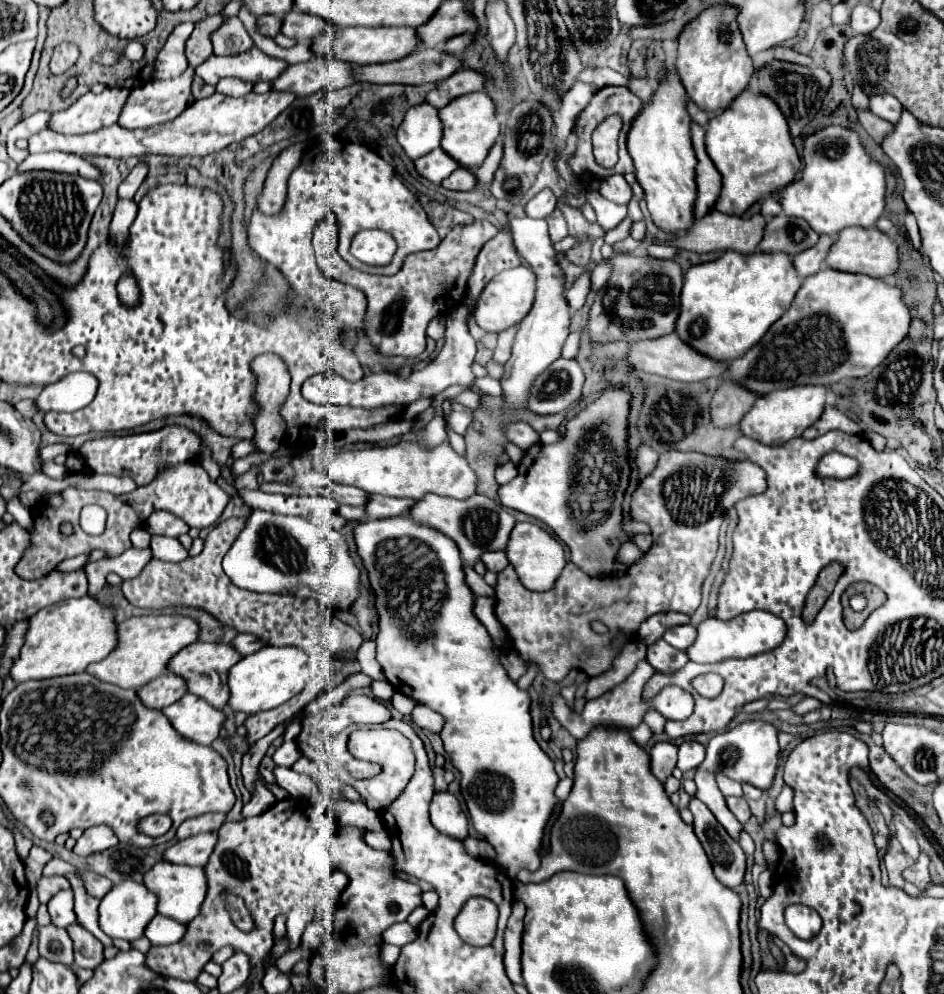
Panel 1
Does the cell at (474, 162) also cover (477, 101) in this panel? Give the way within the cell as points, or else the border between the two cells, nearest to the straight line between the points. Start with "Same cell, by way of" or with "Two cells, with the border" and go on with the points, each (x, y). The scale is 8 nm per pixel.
Same cell, by way of (473, 131)

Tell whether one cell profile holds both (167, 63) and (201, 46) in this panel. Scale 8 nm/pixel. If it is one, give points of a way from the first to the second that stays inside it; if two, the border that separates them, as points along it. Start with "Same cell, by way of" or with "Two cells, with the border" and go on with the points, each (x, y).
Two cells, with the border (189, 67), (188, 57), (186, 56), (185, 49), (187, 41), (190, 39), (190, 36), (194, 31), (195, 23)

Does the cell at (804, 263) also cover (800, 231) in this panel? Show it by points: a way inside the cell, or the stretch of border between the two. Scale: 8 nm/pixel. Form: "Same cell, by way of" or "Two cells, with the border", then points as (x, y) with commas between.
Two cells, with the border (793, 257), (815, 246), (819, 240), (819, 235)

